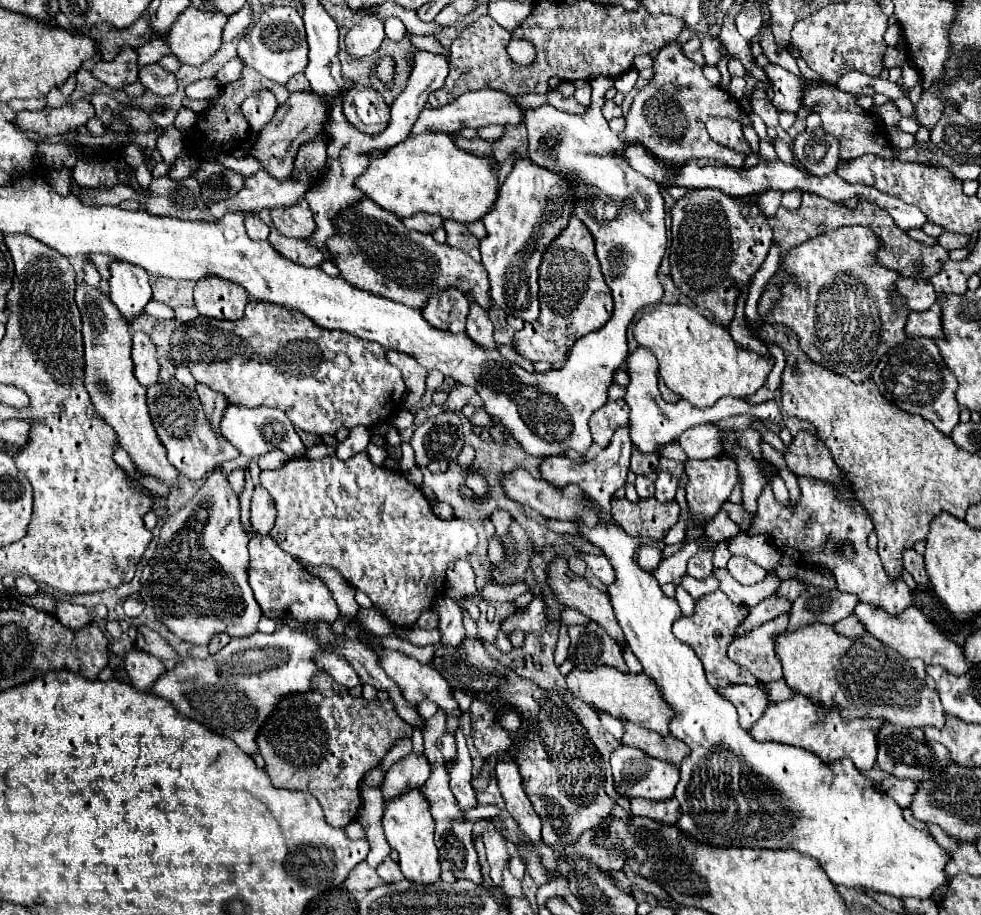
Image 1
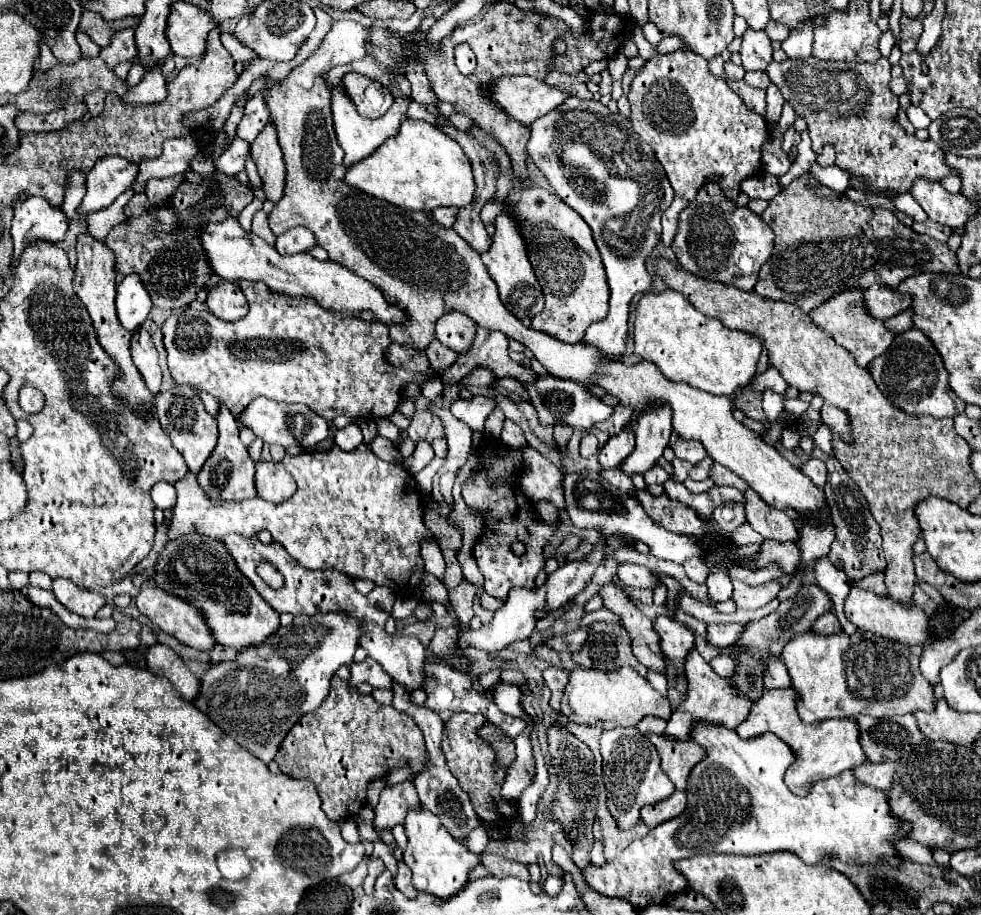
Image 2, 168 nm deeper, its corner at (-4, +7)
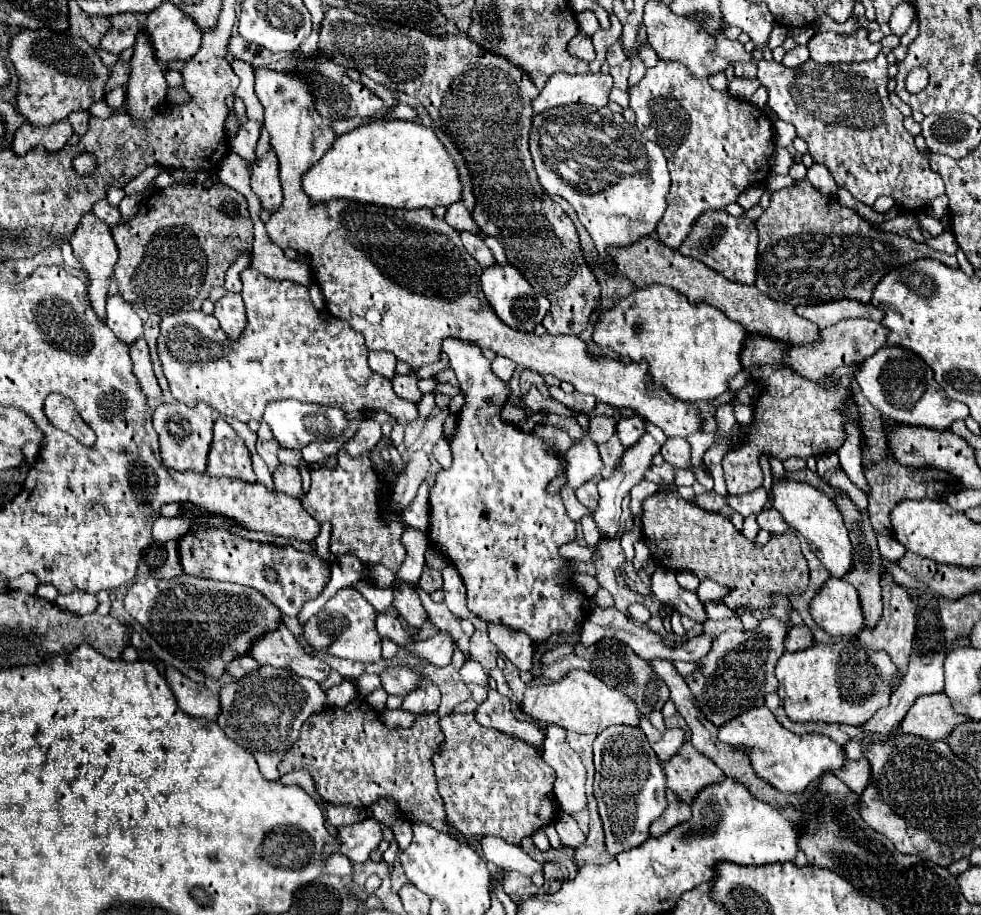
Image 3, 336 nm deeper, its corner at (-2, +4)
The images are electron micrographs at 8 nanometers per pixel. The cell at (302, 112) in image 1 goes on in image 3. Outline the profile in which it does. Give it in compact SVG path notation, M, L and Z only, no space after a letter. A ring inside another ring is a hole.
M273 150L251 166L251 190L259 196L263 210L275 212L281 206L283 192L279 182L279 160Z

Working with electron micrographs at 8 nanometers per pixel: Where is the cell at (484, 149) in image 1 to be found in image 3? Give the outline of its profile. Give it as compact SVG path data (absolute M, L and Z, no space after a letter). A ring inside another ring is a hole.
M461 232L461 240L465 244L465 248L469 250L469 254L481 264L481 268L489 268L495 264L495 258L491 254L491 250L485 246L485 242L481 238L477 238L471 232Z

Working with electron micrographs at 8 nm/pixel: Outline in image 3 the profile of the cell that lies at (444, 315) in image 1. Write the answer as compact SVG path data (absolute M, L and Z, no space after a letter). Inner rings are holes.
M445 340L443 352L449 356L465 402L457 416L453 440L449 442L453 466L441 470L429 488L429 544L457 568L467 590L467 608L481 620L525 632L533 644L543 644L555 632L573 634L591 612L593 600L575 586L575 570L569 560L559 556L559 546L575 540L575 522L567 516L561 494L549 494L547 484L559 476L565 460L557 446L501 418L511 390L491 372L491 362L475 344Z

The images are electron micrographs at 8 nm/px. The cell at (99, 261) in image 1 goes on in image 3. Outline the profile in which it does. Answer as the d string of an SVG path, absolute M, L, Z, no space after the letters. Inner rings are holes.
M175 184L155 190L141 202L137 216L131 222L115 226L111 232L119 248L119 260L113 268L113 278L119 284L121 296L125 296L129 304L135 304L151 314L167 316L173 312L201 310L201 304L209 292L223 286L225 270L243 252L251 254L253 220L247 210L245 196L225 184L215 184L211 188L203 188L199 184Z

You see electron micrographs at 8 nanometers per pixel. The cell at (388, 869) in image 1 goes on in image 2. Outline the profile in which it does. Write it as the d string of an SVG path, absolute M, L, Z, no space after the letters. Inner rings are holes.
M399 861L397 863L397 875L395 875L395 887L399 889L399 891L403 891L407 897L415 897L415 887L413 887L413 883L411 883L411 869L403 863L403 861Z

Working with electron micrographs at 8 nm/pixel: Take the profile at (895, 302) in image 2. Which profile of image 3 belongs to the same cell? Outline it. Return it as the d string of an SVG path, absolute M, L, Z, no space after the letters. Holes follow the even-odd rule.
M837 300L829 304L809 304L797 306L795 312L815 322L819 328L827 328L829 324L837 324L847 318L869 318L879 322L883 318L881 308L873 308L871 304L857 304L855 300Z

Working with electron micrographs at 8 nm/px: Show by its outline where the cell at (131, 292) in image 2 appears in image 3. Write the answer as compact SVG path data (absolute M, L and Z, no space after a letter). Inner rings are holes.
M121 294L109 296L109 300L107 300L107 316L105 318L107 318L105 324L125 344L133 344L135 340L139 340L143 336L141 318L131 310L131 304L125 302L121 298Z

